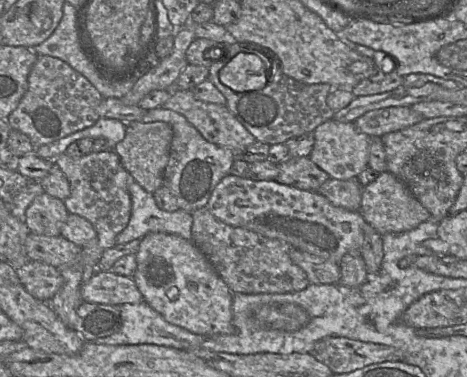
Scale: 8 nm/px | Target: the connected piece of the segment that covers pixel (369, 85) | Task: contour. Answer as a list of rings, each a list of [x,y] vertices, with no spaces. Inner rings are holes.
[[[348,43],[348,46],[357,53],[371,58],[375,65],[375,74],[351,89],[354,97],[380,94],[402,86],[403,77],[397,73],[395,61],[390,56],[383,51],[375,51],[356,43]]]

